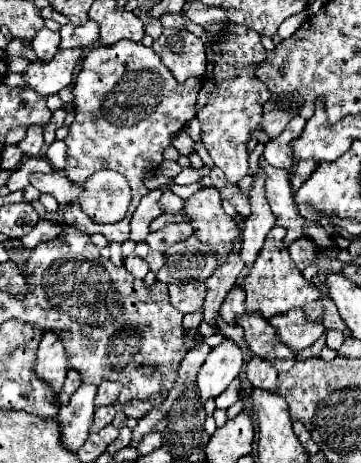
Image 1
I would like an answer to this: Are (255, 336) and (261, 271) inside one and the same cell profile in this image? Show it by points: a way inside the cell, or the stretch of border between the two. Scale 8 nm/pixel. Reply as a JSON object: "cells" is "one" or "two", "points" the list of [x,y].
{"cells":"two","points":[[246,312],[259,313],[262,317],[265,317],[267,320],[269,320]]}

